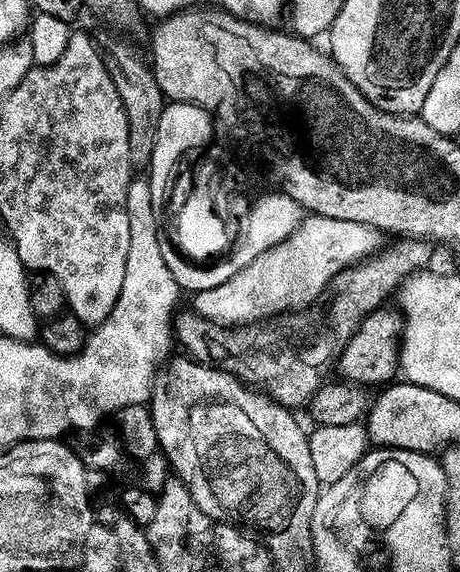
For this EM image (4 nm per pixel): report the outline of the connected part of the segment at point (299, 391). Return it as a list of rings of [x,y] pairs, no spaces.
[[[399,237],[394,240],[392,247],[384,246],[382,250],[371,256],[370,259],[356,263],[353,267],[336,275],[331,281],[329,294],[326,296],[327,304],[323,311],[308,310],[306,313],[295,313],[290,317],[280,318],[278,321],[268,322],[266,325],[239,325],[234,329],[221,327],[217,323],[210,323],[195,314],[194,310],[180,310],[173,320],[173,335],[184,347],[186,354],[191,357],[203,357],[206,351],[212,351],[219,359],[231,358],[236,363],[233,367],[234,374],[238,375],[244,383],[254,385],[263,394],[275,399],[279,404],[288,409],[295,407],[306,408],[317,389],[323,386],[328,378],[327,370],[334,368],[339,362],[339,355],[345,345],[353,337],[353,333],[369,317],[369,313],[380,310],[387,298],[396,294],[397,288],[403,280],[417,271],[422,271],[428,266],[431,259],[432,244],[425,239],[409,239]]]

